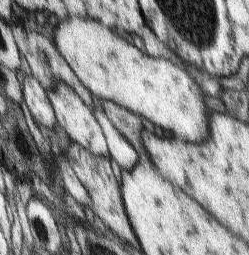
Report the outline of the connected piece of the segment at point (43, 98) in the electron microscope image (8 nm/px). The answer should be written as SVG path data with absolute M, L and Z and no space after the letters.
M29 75L23 82L25 101L33 114L37 125L57 128L59 119L56 108L50 99L49 90L34 75Z

